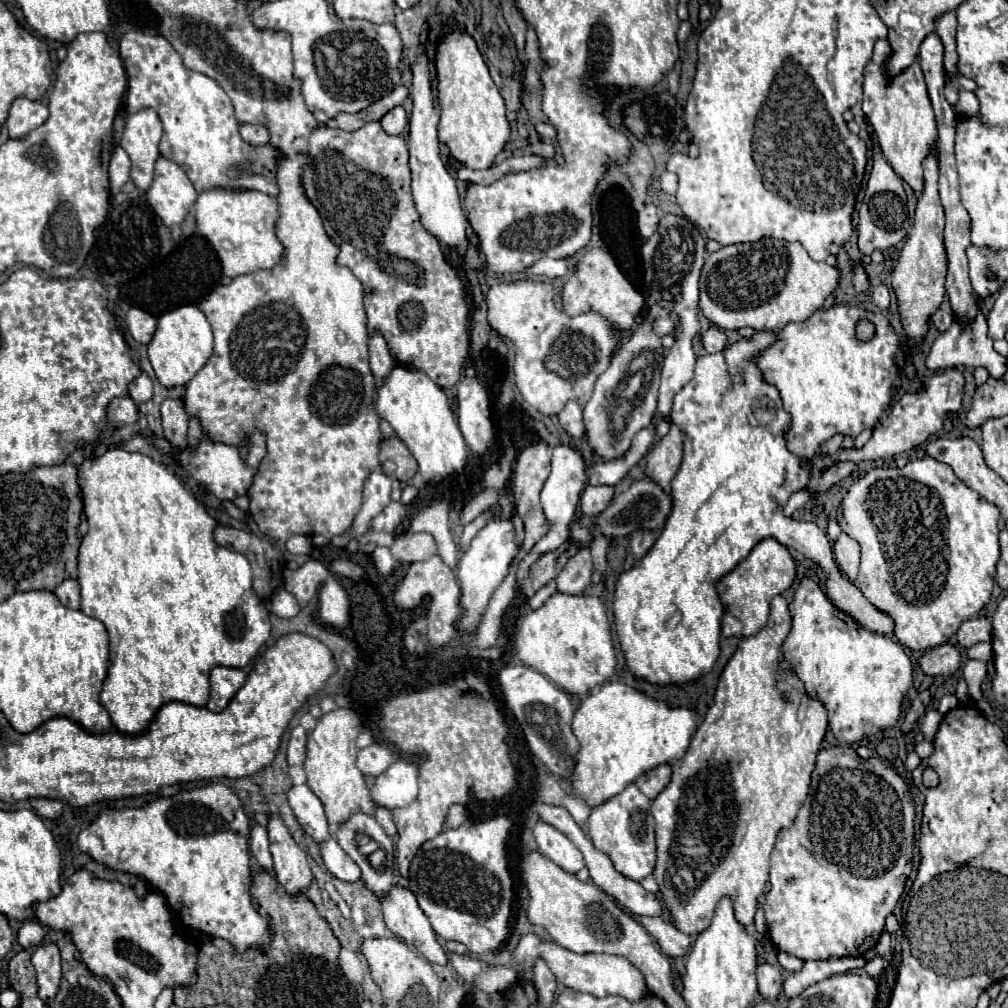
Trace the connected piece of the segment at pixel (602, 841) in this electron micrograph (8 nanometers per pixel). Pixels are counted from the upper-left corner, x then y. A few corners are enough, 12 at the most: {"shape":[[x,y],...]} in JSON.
{"shape":[[635,783],[589,815],[593,845],[633,881],[653,873],[651,801]]}

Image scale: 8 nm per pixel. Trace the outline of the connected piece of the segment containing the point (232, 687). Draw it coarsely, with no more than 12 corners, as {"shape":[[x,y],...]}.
{"shape":[[217,665],[209,673],[209,711],[223,711],[241,689],[243,669]]}

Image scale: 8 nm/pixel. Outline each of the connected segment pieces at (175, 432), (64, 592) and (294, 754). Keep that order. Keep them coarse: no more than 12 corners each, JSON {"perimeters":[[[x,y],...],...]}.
{"perimeters":[[[181,399],[161,403],[163,431],[175,447],[187,445],[189,415]],[[63,581],[55,595],[69,609],[79,609],[79,583]],[[301,725],[291,729],[287,763],[303,765],[307,731]]]}

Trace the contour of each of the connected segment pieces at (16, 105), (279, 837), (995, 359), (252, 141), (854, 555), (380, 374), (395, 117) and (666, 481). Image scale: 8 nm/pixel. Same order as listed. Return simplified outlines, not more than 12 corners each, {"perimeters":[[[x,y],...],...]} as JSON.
{"perimeters":[[[15,99],[7,117],[11,137],[23,137],[49,117],[31,99]],[[279,813],[267,823],[275,879],[295,895],[313,879]],[[981,313],[971,327],[955,321],[925,359],[933,369],[985,367],[1007,373]],[[241,125],[241,137],[253,147],[269,143],[263,125]],[[847,533],[833,545],[839,569],[853,581],[859,571],[859,545]],[[379,331],[369,333],[371,371],[377,387],[395,361]],[[403,107],[385,113],[379,123],[385,133],[401,135],[407,125]],[[669,433],[647,455],[647,477],[671,491],[683,459],[683,433]]]}

